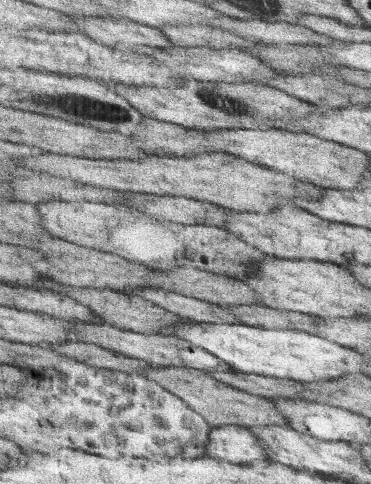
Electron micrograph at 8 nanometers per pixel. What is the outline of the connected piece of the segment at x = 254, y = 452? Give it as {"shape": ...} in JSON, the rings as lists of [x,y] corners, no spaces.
{"shape":[[[238,425],[212,427],[208,434],[209,443],[206,445],[208,454],[218,458],[226,456],[234,464],[250,464],[254,460],[269,460],[268,454],[262,447],[262,441],[249,429]]]}

